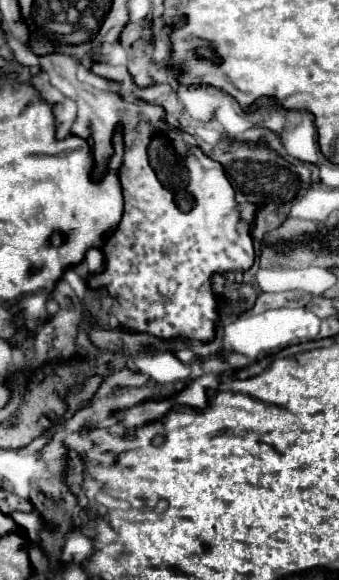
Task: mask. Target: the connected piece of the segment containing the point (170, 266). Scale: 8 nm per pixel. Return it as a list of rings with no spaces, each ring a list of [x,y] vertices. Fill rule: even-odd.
[[[48,53],[38,57],[38,65],[48,71],[56,89],[76,101],[78,117],[74,127],[86,125],[86,131],[92,133],[94,181],[100,181],[108,171],[108,155],[112,153],[112,137],[116,129],[120,127],[124,135],[126,153],[118,171],[124,193],[124,215],[118,227],[104,239],[104,271],[90,273],[86,261],[74,265],[72,269],[86,281],[88,289],[104,287],[108,291],[114,301],[110,313],[128,329],[148,331],[162,339],[214,339],[216,303],[210,289],[210,275],[242,273],[252,267],[254,247],[250,237],[250,219],[242,219],[242,213],[254,215],[254,205],[242,207],[244,211],[240,211],[222,165],[208,159],[198,147],[190,147],[186,153],[186,145],[176,143],[176,153],[186,157],[186,191],[194,201],[190,211],[182,211],[176,203],[176,193],[160,183],[150,165],[148,145],[152,141],[152,131],[150,127],[138,129],[142,105],[124,101],[112,91],[100,91],[88,83],[80,83],[76,79],[76,65],[70,55]]]

